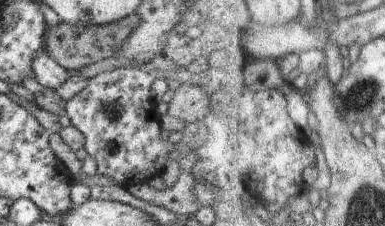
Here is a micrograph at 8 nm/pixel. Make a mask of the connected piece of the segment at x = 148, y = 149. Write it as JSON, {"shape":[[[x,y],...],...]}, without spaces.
{"shape":[[[161,54],[142,68],[129,66],[102,72],[86,80],[84,88],[67,101],[66,113],[71,125],[84,135],[85,149],[96,161],[98,175],[106,175],[108,179],[115,179],[120,185],[127,187],[129,184],[148,181],[158,173],[162,173],[168,163],[168,155],[172,153],[172,147],[169,141],[164,141],[160,136],[158,102],[152,98],[150,87],[155,79],[167,78],[169,72],[177,69],[174,64],[174,61]]]}

